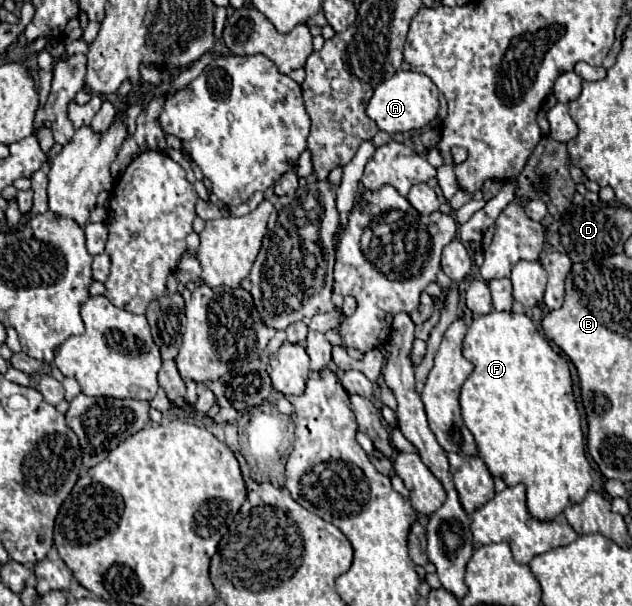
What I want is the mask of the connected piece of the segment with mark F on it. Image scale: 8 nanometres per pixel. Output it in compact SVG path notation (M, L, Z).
M492 311L474 317L462 343L462 355L474 365L474 371L462 385L460 407L464 425L474 435L478 453L492 477L502 477L508 485L526 485L528 513L538 521L552 521L566 507L580 503L592 485L590 463L584 455L584 433L574 399L574 387L568 363L552 351L548 339L534 327L526 315L512 311Z

